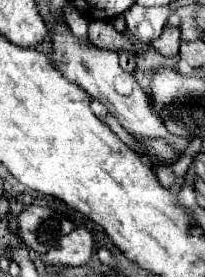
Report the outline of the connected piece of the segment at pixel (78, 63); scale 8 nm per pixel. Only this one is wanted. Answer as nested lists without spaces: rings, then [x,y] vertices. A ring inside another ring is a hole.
[[[59,25],[55,29],[51,41],[53,41],[53,51],[55,51],[55,55],[53,55],[55,67],[61,73],[65,73],[65,77],[69,77],[69,81],[83,87],[91,95],[91,99],[101,101],[109,109],[109,113],[135,139],[165,139],[165,141],[169,141],[169,145],[173,145],[173,149],[177,149],[177,155],[185,155],[185,151],[189,149],[189,139],[177,137],[177,135],[165,131],[165,123],[161,121],[161,117],[153,109],[153,103],[147,97],[147,93],[139,87],[139,83],[135,81],[135,77],[131,73],[125,73],[119,67],[117,53],[79,43],[65,25]]]

